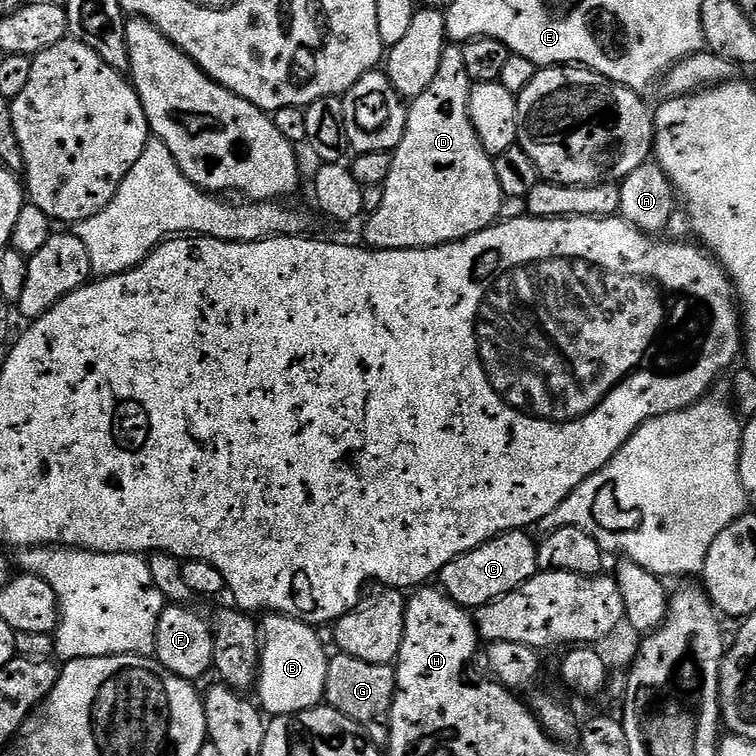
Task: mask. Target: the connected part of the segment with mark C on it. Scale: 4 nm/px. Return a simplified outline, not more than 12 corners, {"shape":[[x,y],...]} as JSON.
{"shape":[[501,532],[454,558],[439,587],[469,610],[522,587],[538,544]]}

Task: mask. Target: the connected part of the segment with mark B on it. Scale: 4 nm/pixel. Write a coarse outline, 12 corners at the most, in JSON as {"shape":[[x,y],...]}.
{"shape":[[293,616],[263,620],[254,692],[272,718],[321,707],[330,652]]}

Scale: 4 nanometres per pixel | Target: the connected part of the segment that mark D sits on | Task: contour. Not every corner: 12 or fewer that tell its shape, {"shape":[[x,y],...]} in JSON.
{"shape":[[463,47],[411,101],[373,250],[453,244],[501,219]]}

